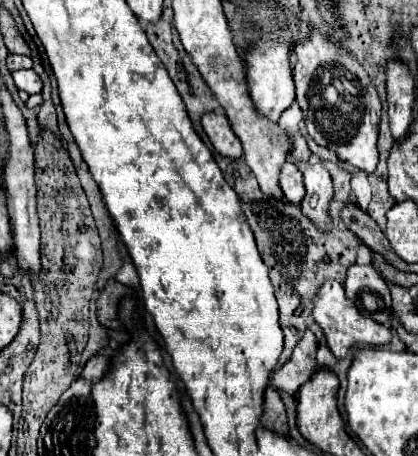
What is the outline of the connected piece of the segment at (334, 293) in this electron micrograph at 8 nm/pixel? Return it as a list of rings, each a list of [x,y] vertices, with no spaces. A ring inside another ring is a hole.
[[[326,281],[320,287],[320,291],[314,299],[314,313],[312,315],[314,315],[316,323],[322,327],[324,337],[328,341],[328,347],[334,353],[336,359],[344,359],[348,355],[348,351],[356,345],[374,345],[374,347],[378,347],[378,345],[390,343],[390,339],[392,339],[390,327],[364,317],[356,309],[356,305],[352,305],[352,301],[348,301],[348,297],[344,295],[344,287],[338,281]]]

